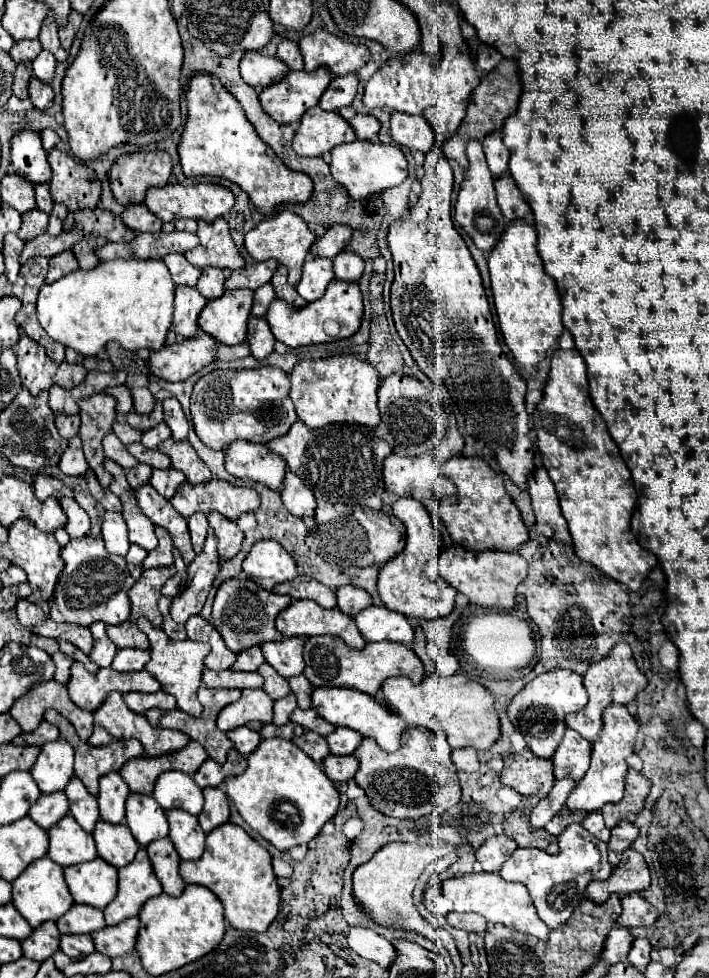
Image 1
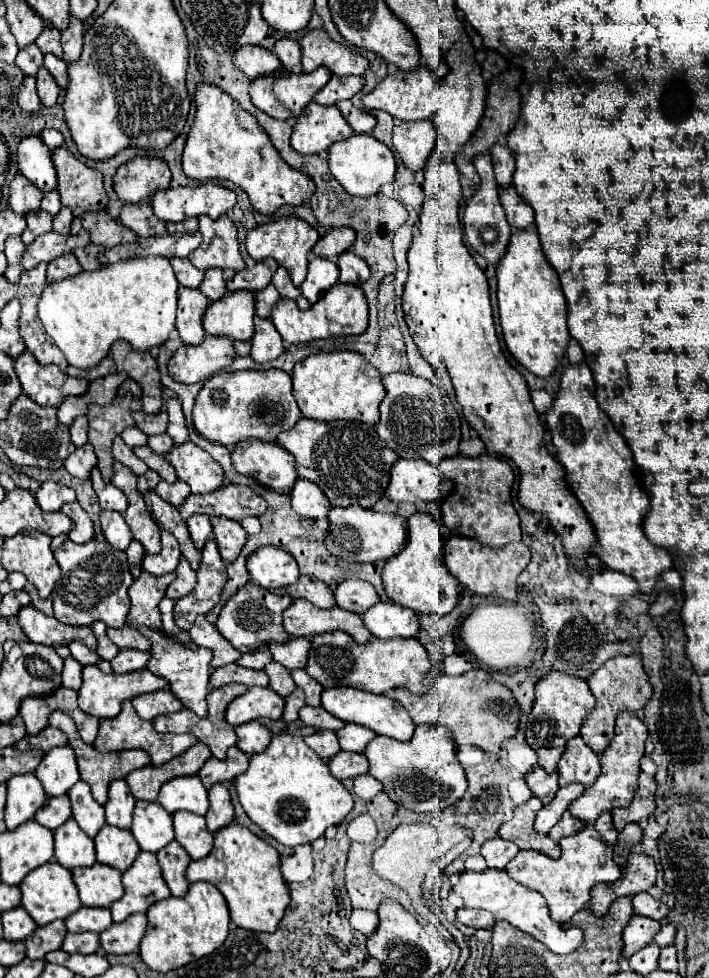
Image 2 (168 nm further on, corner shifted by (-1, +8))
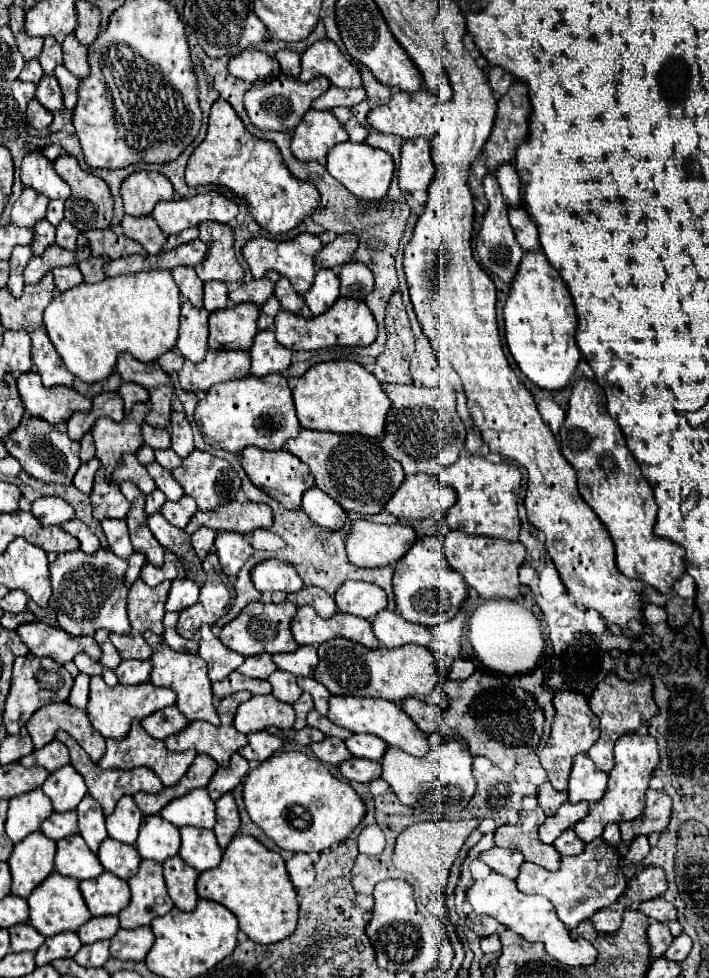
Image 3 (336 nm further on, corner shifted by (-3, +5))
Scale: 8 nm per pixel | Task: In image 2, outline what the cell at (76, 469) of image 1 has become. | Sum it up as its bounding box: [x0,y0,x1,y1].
[65,443,97,479]

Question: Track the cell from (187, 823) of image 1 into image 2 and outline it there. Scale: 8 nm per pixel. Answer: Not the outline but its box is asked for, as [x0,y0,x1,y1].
[173,811,213,859]

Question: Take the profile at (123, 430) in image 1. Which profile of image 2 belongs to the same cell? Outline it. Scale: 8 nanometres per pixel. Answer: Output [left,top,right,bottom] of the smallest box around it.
[121,427,147,447]

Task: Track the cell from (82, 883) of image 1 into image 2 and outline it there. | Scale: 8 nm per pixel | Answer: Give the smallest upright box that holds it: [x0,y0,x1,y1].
[71,861,123,907]

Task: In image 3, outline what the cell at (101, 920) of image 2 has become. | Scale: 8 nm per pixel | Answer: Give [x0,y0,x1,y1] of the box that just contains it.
[79,916,119,944]

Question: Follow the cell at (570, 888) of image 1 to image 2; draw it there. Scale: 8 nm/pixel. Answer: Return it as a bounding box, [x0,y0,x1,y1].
[505,825,621,923]

